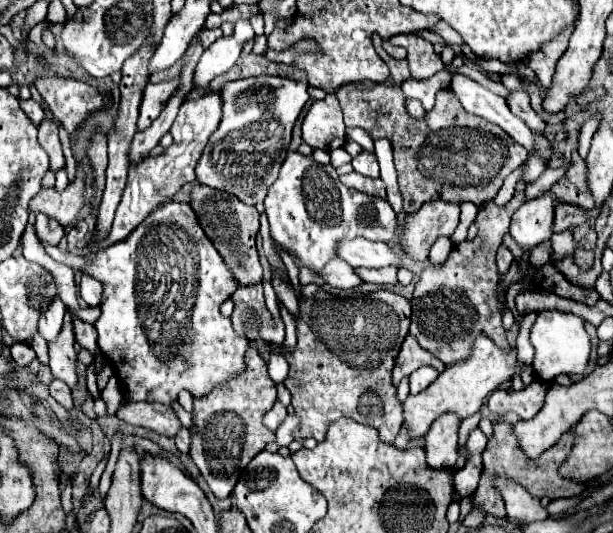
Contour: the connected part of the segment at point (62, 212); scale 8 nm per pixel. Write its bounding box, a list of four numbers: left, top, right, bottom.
[29,166,85,228]

